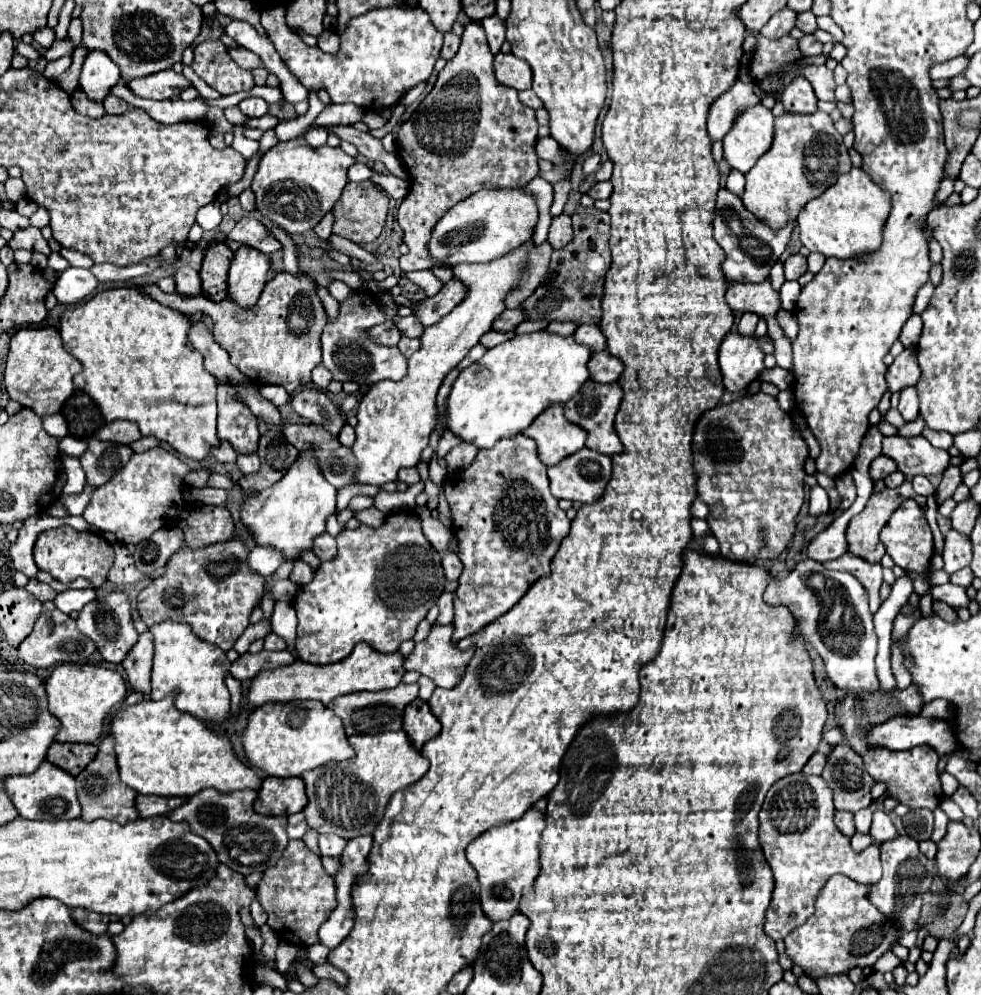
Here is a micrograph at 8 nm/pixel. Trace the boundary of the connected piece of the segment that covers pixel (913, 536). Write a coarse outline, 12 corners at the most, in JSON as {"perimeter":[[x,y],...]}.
{"perimeter":[[913,499],[881,531],[895,565],[927,573],[933,537]]}

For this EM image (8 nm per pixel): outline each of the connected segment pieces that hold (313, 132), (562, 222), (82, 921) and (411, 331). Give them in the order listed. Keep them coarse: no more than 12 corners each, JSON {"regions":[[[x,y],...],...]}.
{"regions":[[[323,127],[309,129],[305,141],[311,147],[327,143],[327,131]],[[559,215],[549,229],[553,249],[565,247],[573,239],[571,217]],[[73,909],[71,915],[85,931],[103,935],[107,915]],[[415,315],[401,317],[397,327],[405,337],[419,337],[425,329]]]}

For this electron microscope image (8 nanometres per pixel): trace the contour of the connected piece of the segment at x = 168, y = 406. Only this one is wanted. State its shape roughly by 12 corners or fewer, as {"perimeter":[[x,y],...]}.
{"perimeter":[[137,289],[63,313],[105,421],[203,461],[217,385],[189,317]]}

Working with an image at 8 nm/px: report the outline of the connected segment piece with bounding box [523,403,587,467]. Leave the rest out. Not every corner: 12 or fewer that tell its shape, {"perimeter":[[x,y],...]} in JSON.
{"perimeter":[[549,407],[523,431],[547,467],[585,447],[585,431]]}

